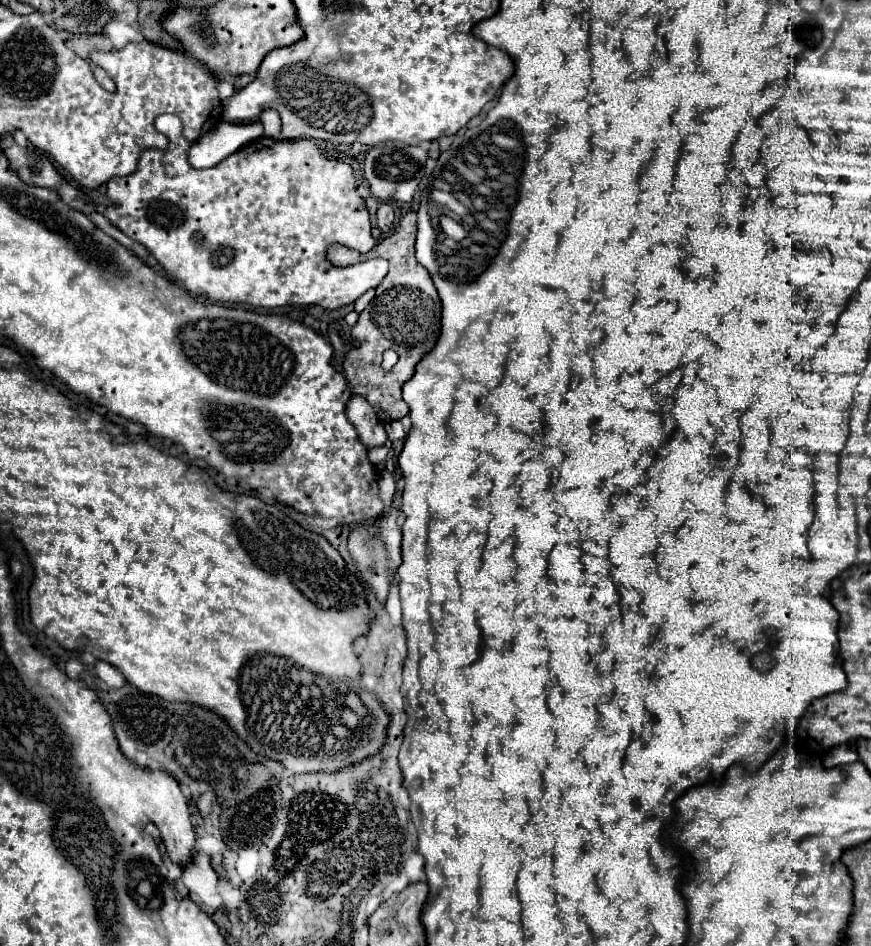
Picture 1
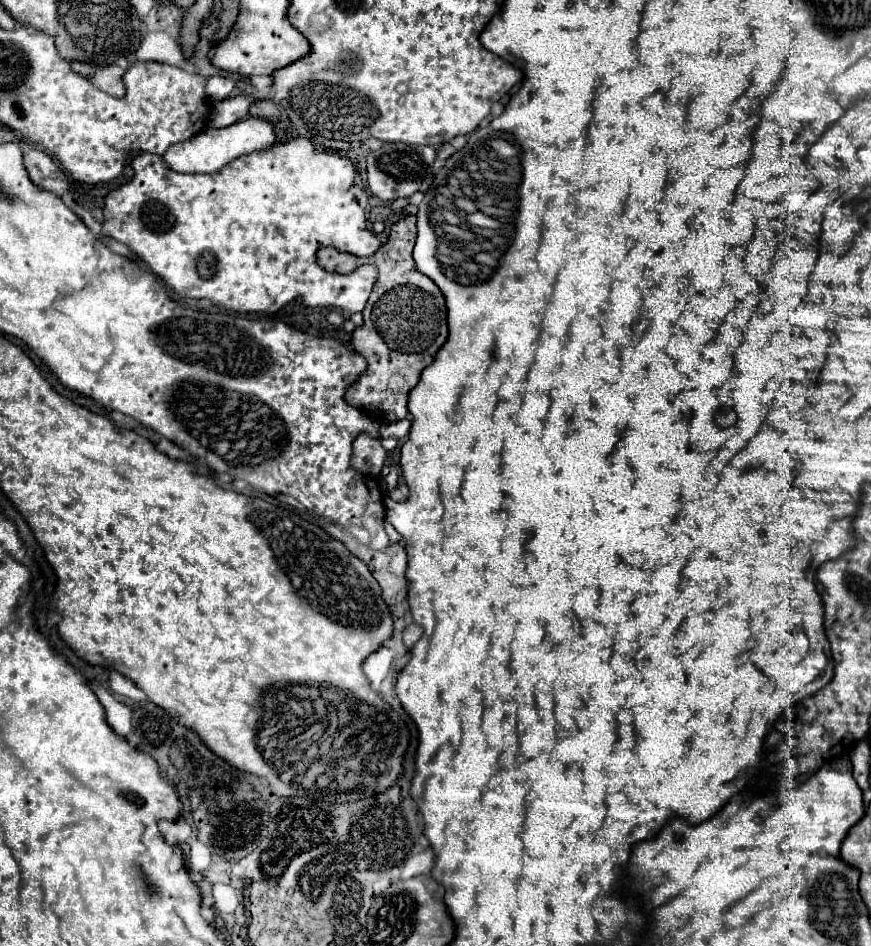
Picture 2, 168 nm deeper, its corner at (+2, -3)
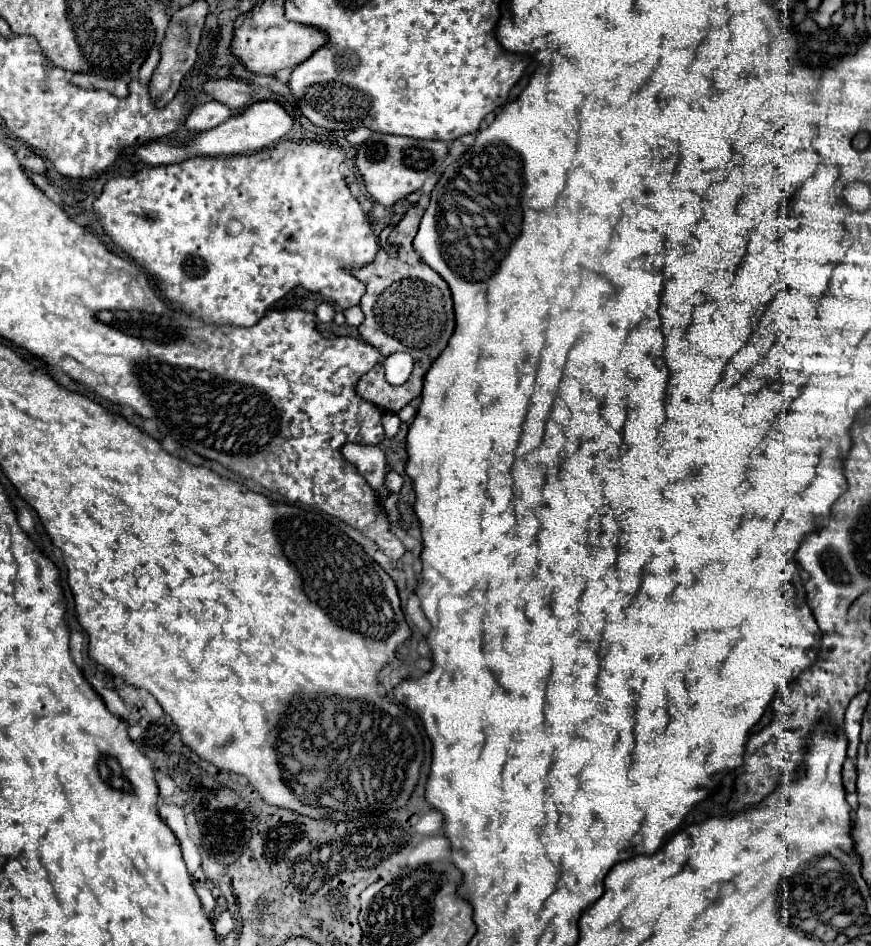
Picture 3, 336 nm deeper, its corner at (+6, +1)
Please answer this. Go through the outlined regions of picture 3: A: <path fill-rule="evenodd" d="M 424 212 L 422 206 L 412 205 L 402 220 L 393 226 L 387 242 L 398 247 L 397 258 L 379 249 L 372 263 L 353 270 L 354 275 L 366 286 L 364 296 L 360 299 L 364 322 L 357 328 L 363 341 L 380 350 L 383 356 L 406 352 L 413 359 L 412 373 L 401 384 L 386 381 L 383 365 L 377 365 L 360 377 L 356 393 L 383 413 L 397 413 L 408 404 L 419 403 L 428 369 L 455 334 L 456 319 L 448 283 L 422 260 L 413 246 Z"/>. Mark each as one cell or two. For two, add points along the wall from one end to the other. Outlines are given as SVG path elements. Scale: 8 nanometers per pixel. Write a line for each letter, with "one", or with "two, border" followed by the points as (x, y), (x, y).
A: one

